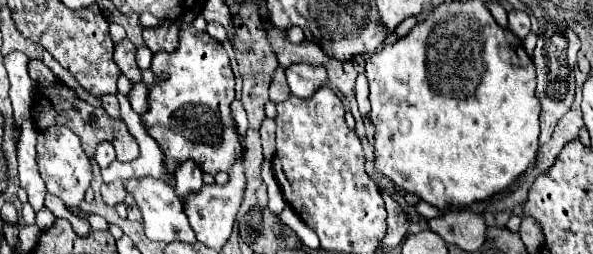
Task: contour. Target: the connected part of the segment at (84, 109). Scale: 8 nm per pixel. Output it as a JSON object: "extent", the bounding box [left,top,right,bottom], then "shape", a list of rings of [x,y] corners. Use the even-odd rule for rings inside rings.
{"extent":[33,85,139,161],"shape":[[[65,85],[53,87],[51,91],[33,91],[33,121],[35,121],[37,129],[47,129],[53,123],[61,123],[61,125],[69,127],[75,135],[81,137],[83,149],[87,151],[89,157],[93,157],[95,147],[101,141],[111,141],[113,143],[113,147],[117,151],[117,161],[135,161],[139,157],[139,145],[137,145],[135,137],[129,133],[123,119],[113,119],[103,111],[103,107],[93,107],[93,105],[81,101]]]}

